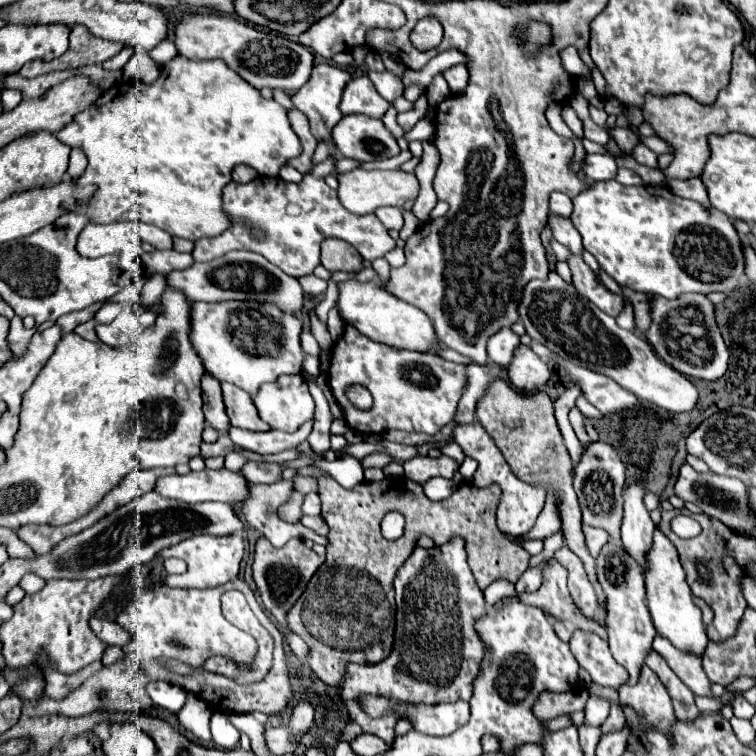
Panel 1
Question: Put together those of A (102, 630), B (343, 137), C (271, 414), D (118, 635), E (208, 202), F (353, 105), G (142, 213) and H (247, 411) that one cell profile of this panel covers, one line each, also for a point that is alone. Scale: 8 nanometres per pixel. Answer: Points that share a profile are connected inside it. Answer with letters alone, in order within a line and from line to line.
A D
B
C
E G
F
H

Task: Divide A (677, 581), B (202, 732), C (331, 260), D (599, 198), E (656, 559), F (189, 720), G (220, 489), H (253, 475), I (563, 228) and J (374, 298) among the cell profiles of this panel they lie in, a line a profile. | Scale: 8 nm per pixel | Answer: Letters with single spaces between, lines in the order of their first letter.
A E
B F
C
D
G
H
I
J

